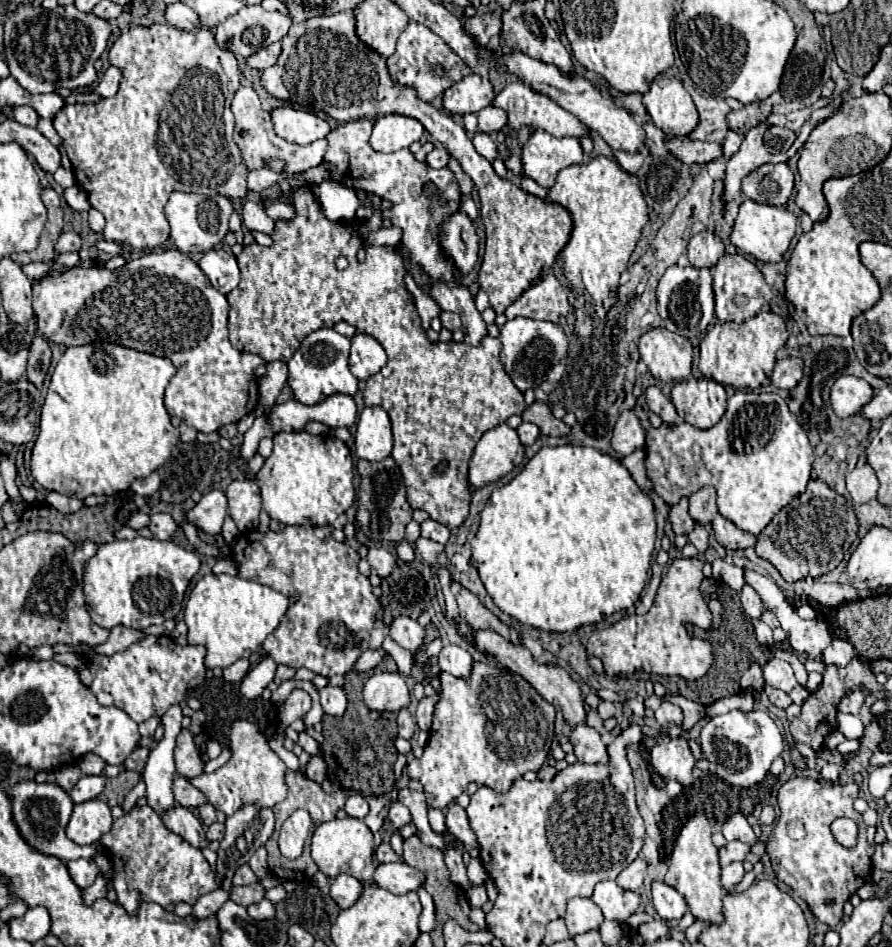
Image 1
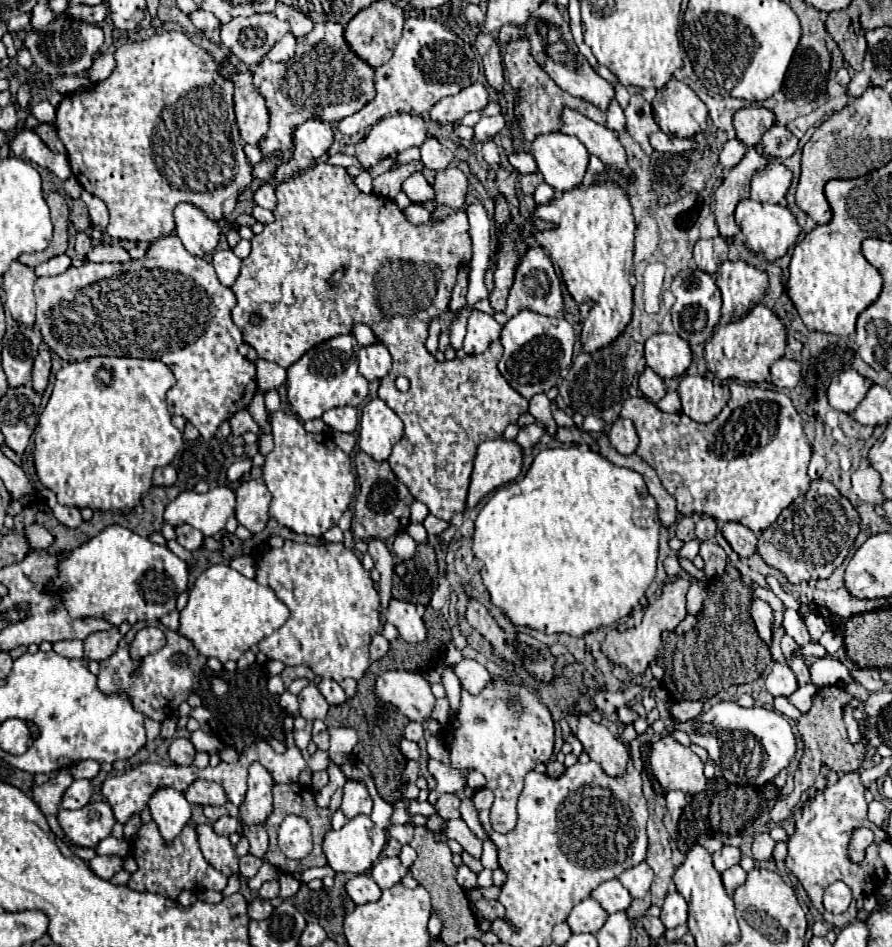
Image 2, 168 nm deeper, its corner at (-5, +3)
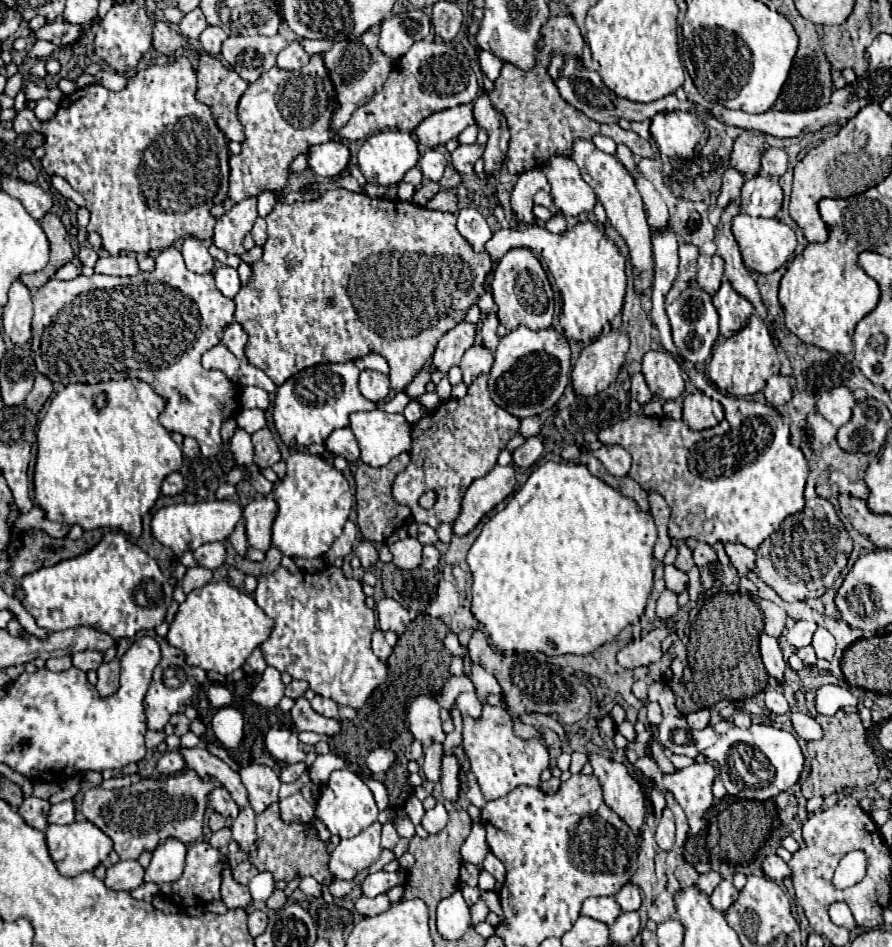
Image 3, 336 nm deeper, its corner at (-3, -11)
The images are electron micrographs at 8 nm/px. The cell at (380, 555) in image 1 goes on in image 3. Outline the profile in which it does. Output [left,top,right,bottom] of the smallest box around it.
[355,541,379,569]

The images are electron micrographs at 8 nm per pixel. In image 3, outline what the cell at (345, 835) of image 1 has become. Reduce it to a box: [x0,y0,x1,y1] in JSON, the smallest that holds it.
[329,823,381,881]

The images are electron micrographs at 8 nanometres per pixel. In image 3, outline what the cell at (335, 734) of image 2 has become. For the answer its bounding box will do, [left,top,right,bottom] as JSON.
[315,769,377,839]

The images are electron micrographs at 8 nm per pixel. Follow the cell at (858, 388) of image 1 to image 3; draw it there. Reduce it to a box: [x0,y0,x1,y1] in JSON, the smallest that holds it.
[817,387,857,429]

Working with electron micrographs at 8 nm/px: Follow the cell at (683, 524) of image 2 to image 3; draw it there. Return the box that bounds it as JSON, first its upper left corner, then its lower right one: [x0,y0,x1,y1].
[675,541,693,573]

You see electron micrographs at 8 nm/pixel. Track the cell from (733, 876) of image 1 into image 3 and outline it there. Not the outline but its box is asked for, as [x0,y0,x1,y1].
[711,879,739,911]

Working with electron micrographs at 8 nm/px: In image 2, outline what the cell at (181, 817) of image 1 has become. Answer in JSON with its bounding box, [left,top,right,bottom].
[197,825,239,877]

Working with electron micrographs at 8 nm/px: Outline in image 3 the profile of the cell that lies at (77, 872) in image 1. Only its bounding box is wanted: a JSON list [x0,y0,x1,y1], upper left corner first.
[103,861,143,891]

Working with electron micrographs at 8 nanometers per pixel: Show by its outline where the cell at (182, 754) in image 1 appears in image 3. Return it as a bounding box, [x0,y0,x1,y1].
[157,751,185,775]

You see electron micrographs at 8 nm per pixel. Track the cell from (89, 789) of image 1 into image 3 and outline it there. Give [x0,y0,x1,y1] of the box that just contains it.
[49,799,75,825]

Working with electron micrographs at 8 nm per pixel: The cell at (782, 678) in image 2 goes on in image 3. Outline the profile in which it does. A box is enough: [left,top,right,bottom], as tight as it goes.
[765,689,789,715]

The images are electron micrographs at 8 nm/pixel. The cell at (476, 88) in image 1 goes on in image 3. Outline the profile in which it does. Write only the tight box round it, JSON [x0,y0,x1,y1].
[415,105,473,147]

